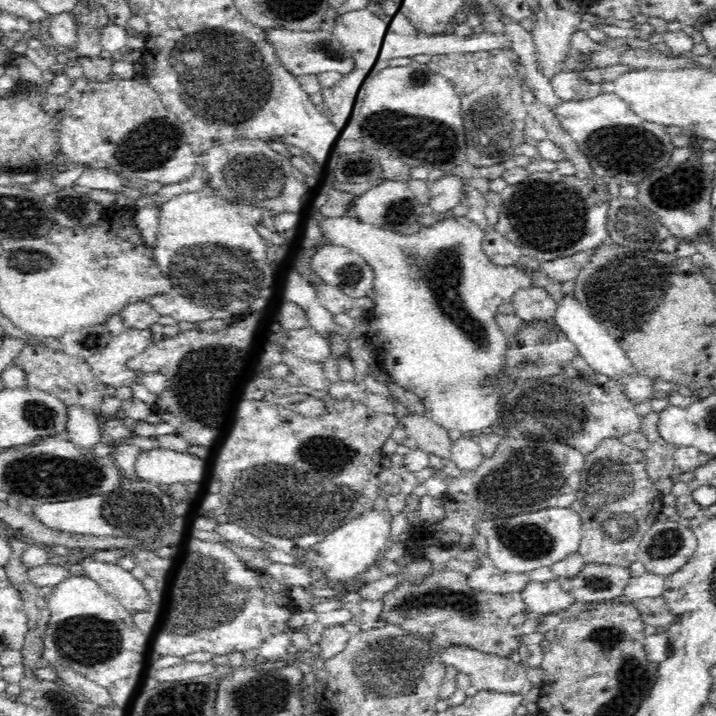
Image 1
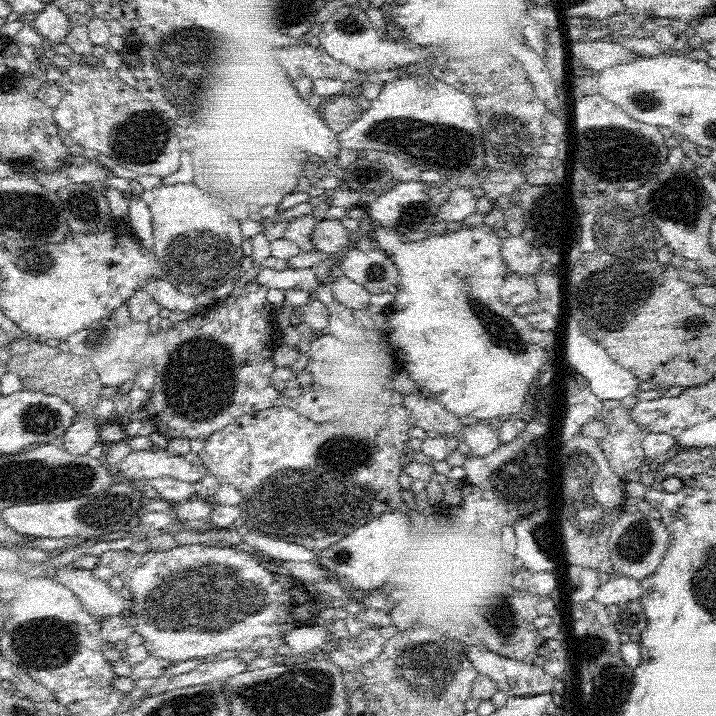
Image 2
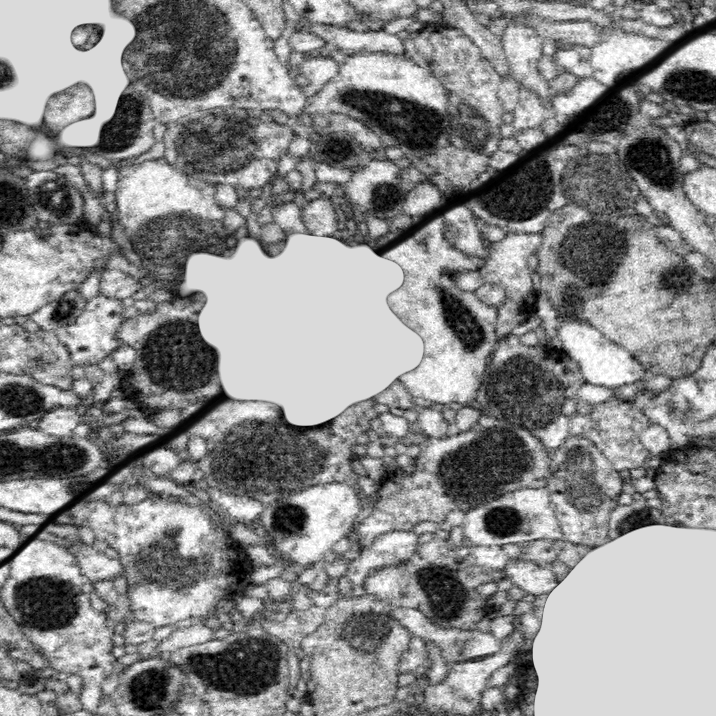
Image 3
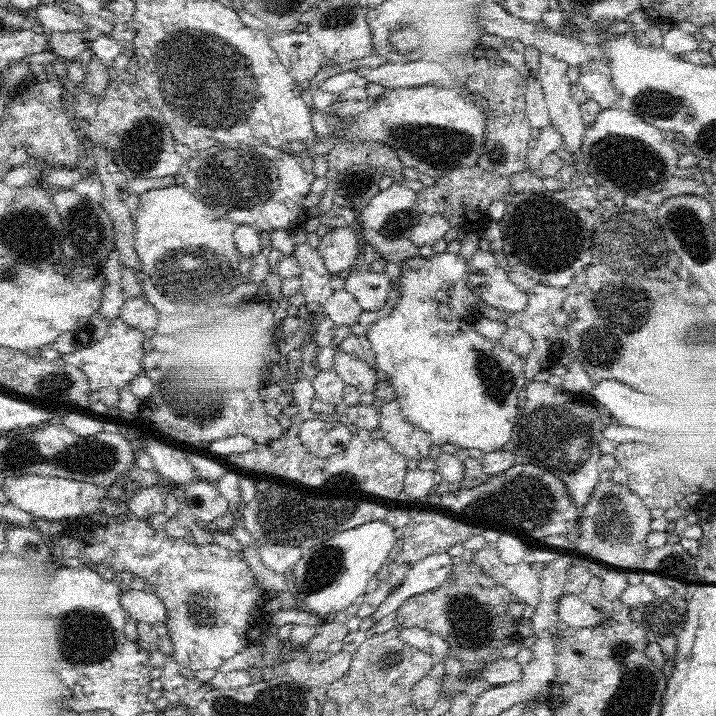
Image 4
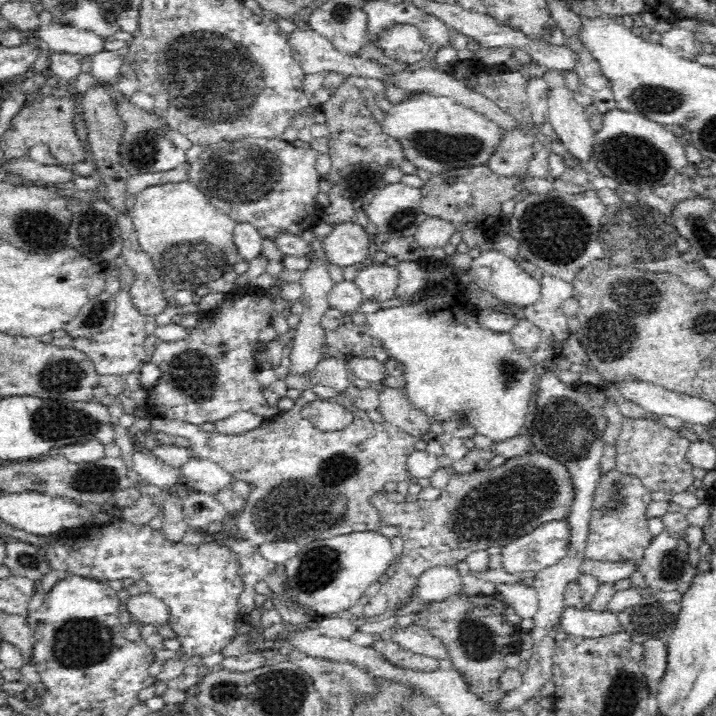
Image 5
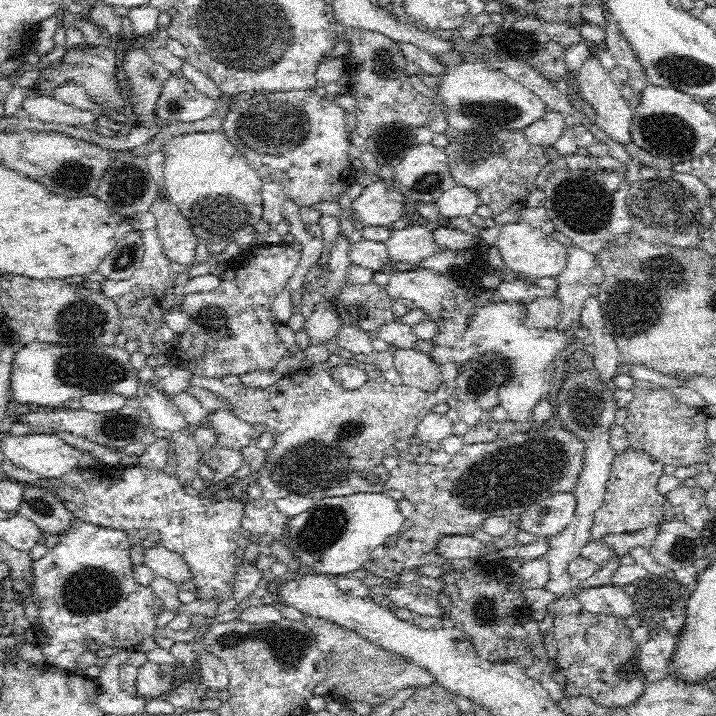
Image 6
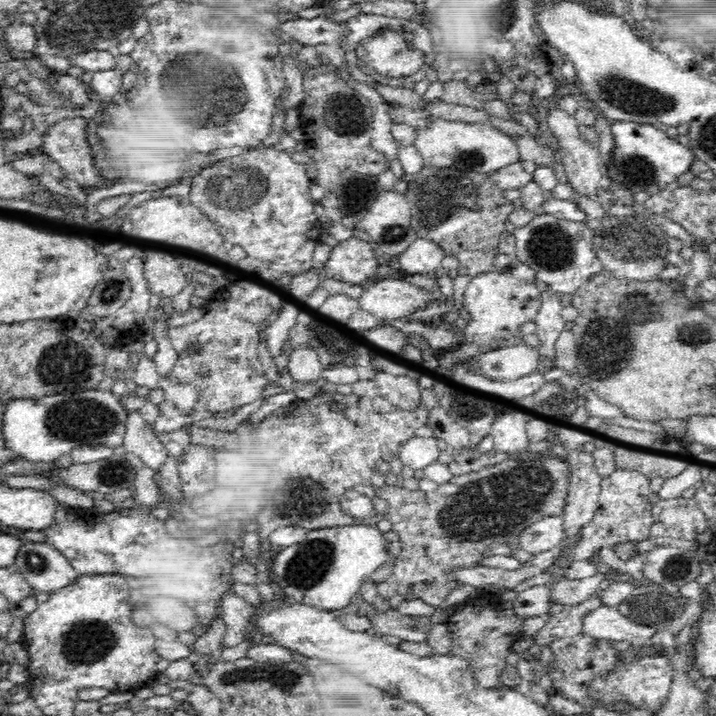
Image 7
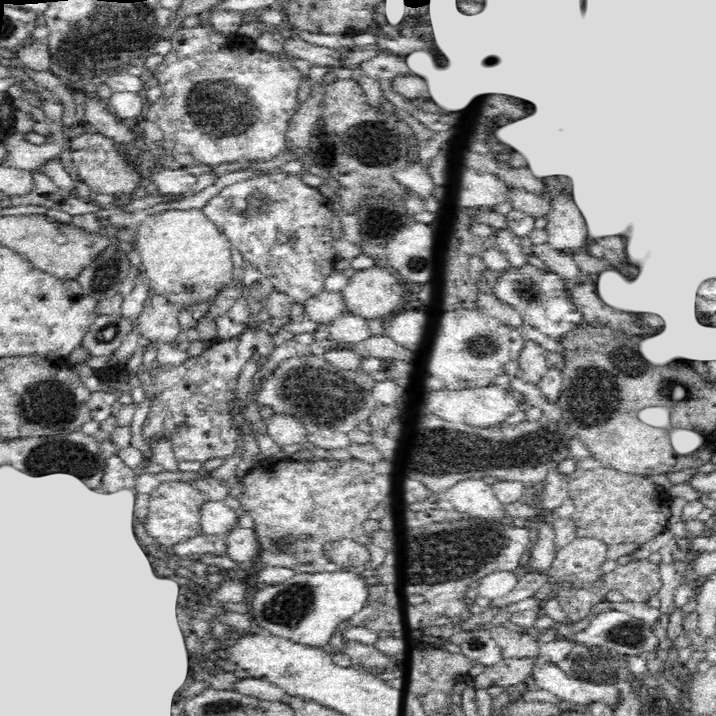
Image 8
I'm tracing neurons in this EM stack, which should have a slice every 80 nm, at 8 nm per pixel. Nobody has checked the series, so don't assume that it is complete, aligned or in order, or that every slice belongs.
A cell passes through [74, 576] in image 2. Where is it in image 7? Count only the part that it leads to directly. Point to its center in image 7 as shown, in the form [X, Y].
[172, 612]

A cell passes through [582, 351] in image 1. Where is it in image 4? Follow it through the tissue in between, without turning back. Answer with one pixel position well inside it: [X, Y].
[635, 410]

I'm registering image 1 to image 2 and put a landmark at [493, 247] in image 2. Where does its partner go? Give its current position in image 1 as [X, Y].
[471, 246]

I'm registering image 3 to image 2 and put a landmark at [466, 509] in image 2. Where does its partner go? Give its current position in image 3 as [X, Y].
[417, 487]

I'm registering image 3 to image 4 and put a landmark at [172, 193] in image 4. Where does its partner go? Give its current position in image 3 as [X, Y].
[150, 166]

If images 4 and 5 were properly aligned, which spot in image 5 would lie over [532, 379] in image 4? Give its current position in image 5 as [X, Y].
[541, 367]

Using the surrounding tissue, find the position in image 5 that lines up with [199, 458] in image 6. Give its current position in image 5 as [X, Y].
[185, 507]

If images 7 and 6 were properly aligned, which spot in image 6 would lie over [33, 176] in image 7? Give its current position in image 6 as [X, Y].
[71, 105]

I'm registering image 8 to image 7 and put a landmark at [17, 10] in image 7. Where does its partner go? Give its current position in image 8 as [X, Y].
[38, 26]

